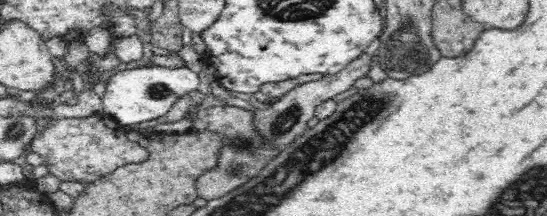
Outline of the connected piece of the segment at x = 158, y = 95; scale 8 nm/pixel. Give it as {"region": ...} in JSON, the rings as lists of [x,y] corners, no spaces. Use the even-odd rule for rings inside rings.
{"region":[[[123,66],[116,68],[116,73],[108,77],[104,93],[103,111],[118,123],[136,125],[143,121],[150,121],[167,115],[174,100],[184,92],[198,91],[200,77],[189,68],[164,68],[154,66],[139,66],[125,69]]]}

